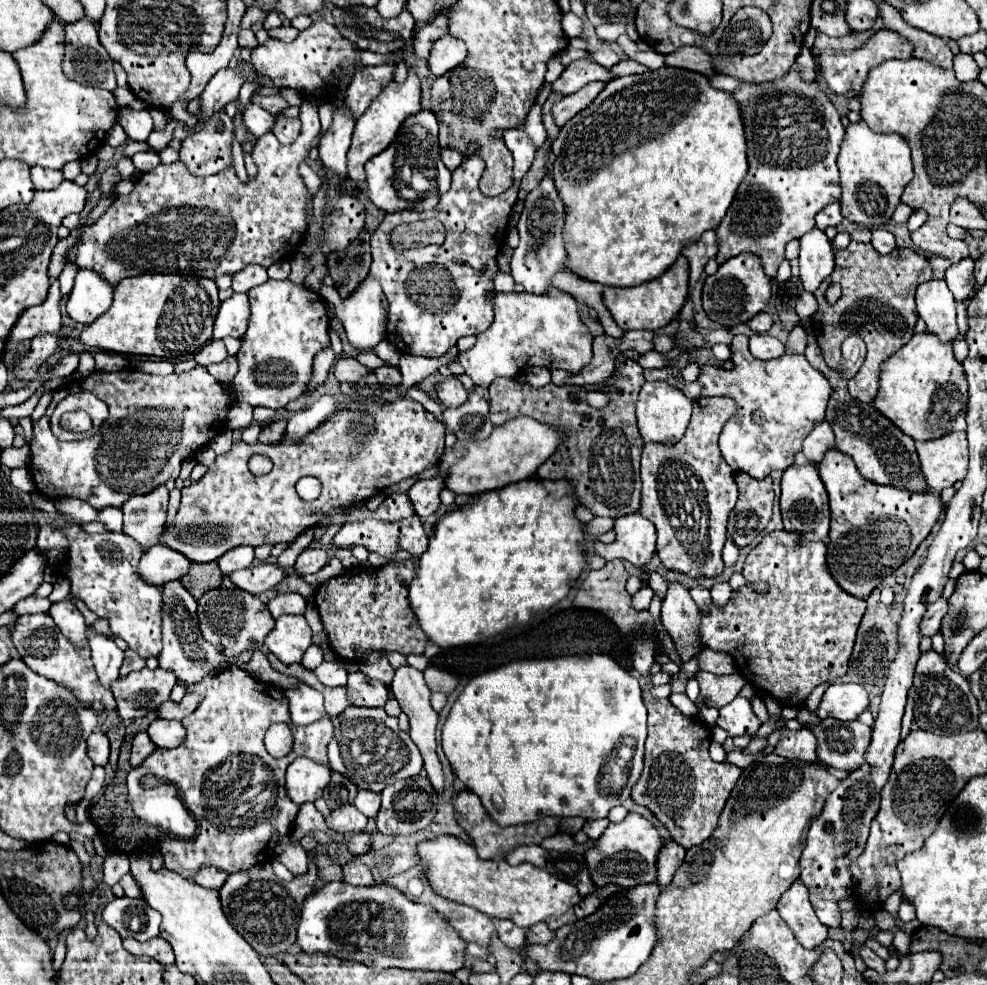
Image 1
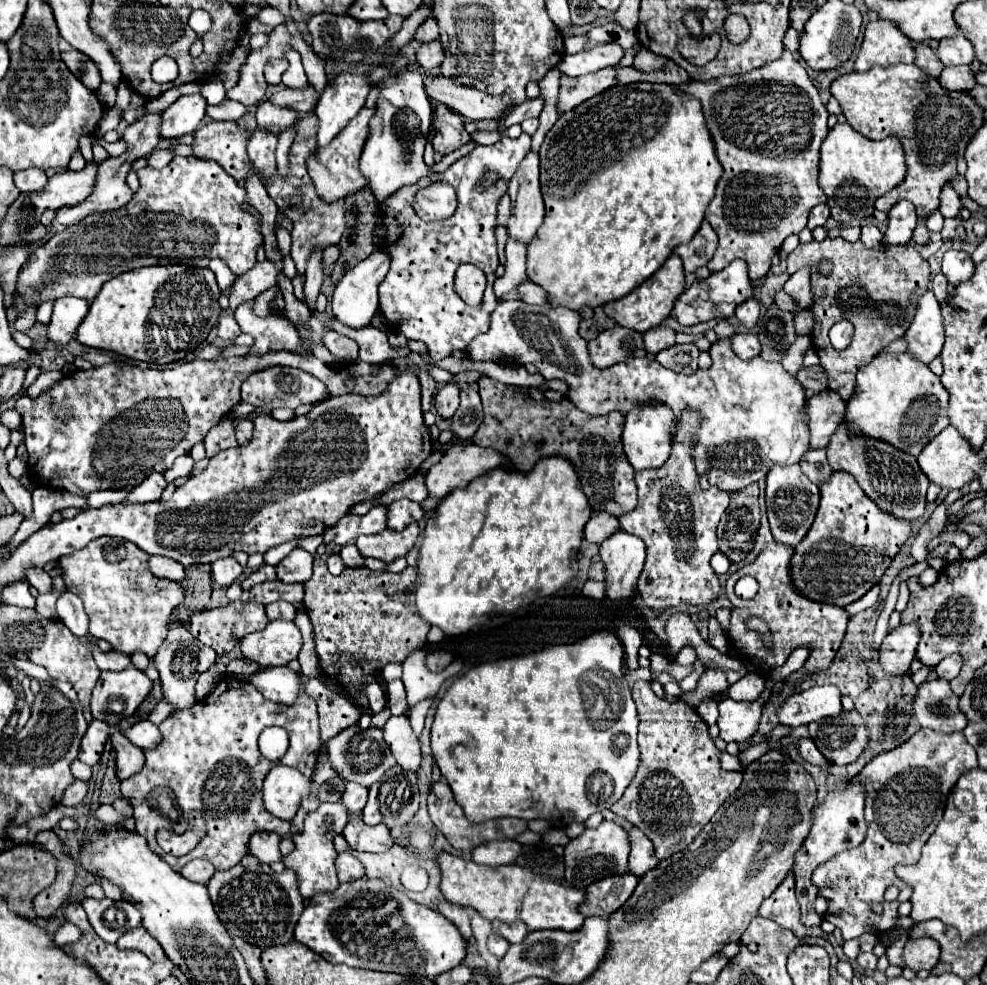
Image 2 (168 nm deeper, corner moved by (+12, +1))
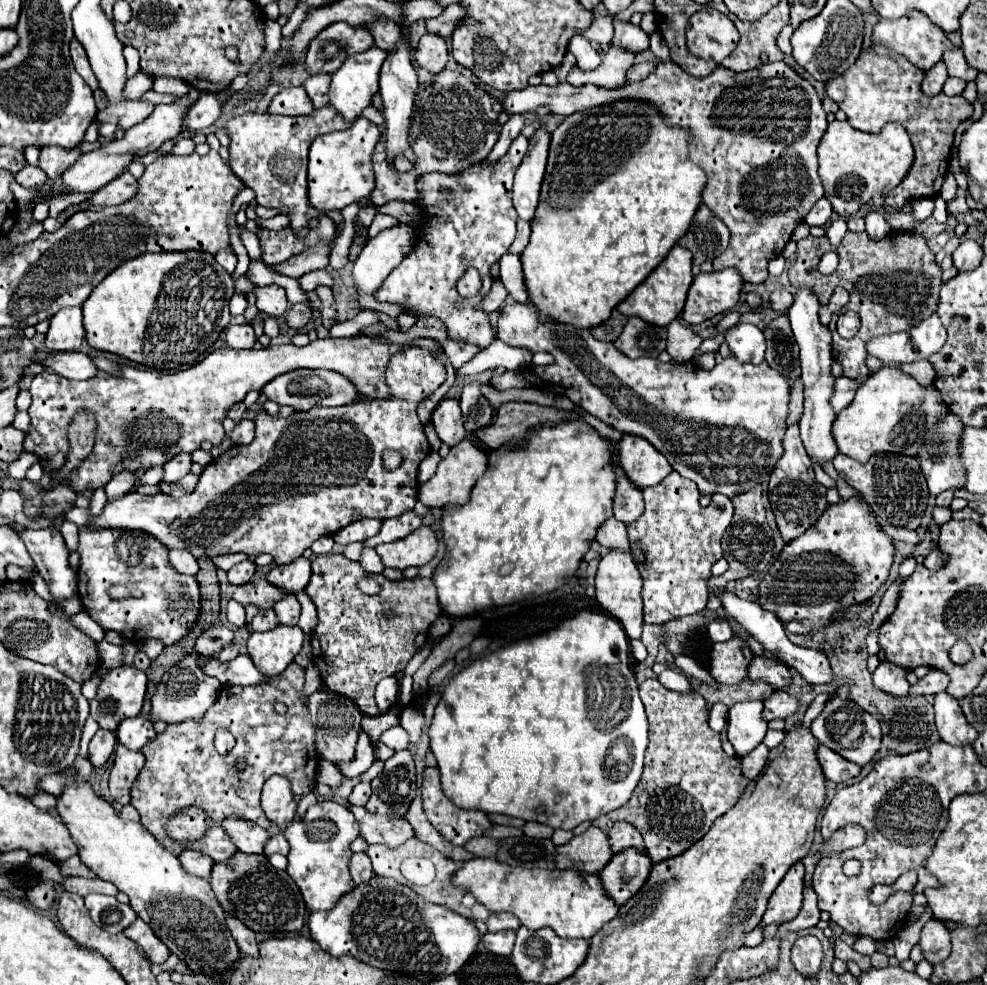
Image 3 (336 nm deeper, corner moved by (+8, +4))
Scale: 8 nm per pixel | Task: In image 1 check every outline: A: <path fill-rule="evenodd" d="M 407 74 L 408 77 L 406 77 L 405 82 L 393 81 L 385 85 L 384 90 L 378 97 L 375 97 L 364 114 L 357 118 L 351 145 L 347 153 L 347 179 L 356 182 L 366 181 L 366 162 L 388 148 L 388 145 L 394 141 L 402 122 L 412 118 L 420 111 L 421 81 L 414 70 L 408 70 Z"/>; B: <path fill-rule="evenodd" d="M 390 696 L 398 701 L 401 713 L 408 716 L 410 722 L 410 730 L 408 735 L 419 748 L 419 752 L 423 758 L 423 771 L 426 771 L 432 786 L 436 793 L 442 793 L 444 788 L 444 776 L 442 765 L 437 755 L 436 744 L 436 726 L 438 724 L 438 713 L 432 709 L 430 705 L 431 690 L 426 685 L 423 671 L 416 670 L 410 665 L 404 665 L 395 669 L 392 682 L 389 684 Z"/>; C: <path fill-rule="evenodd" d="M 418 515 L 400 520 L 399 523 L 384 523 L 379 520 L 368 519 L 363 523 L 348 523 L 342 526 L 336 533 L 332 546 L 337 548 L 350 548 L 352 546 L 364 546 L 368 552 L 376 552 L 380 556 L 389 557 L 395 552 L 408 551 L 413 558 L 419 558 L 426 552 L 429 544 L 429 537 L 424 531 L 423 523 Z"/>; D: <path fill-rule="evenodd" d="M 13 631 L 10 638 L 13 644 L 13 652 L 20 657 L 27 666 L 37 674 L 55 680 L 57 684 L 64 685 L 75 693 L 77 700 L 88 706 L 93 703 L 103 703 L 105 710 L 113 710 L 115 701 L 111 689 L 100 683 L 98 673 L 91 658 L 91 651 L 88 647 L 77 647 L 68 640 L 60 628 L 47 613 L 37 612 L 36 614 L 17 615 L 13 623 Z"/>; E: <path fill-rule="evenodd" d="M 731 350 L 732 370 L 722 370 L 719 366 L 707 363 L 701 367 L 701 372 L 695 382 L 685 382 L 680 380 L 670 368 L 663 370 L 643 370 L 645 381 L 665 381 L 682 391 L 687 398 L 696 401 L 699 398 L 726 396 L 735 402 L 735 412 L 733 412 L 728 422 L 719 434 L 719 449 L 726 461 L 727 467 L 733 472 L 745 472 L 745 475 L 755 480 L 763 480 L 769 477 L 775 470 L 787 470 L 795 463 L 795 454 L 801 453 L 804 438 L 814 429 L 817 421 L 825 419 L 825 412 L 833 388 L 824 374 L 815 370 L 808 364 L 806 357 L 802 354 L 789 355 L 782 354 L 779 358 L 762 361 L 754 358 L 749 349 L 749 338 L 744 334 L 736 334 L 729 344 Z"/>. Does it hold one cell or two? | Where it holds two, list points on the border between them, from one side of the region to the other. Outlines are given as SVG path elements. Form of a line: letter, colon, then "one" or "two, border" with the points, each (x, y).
A: one
B: one
C: one
D: one
E: one

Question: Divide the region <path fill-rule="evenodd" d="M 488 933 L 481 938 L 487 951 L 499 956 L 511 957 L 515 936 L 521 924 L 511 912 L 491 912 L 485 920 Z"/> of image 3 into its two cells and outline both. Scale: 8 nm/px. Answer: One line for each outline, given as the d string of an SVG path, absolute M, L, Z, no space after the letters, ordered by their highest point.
M491 912L485 923L488 932L491 933L504 930L518 931L518 928L521 926L518 918L511 912Z
M504 930L500 932L488 932L481 938L482 944L486 946L487 951L493 952L499 956L511 957L513 952L515 936L517 931Z

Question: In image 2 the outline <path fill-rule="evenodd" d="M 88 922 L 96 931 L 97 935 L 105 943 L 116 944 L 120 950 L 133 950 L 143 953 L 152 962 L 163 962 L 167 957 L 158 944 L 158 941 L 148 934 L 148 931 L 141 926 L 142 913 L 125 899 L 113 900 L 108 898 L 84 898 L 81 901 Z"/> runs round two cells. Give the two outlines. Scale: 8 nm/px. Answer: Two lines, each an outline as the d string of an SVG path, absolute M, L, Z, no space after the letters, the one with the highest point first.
M84 898L81 905L93 931L105 943L116 944L121 935L142 923L142 913L125 899Z
M140 926L137 929L132 929L121 935L116 943L120 950L133 950L143 953L152 962L163 962L167 957L158 944L158 941L148 934L144 927Z

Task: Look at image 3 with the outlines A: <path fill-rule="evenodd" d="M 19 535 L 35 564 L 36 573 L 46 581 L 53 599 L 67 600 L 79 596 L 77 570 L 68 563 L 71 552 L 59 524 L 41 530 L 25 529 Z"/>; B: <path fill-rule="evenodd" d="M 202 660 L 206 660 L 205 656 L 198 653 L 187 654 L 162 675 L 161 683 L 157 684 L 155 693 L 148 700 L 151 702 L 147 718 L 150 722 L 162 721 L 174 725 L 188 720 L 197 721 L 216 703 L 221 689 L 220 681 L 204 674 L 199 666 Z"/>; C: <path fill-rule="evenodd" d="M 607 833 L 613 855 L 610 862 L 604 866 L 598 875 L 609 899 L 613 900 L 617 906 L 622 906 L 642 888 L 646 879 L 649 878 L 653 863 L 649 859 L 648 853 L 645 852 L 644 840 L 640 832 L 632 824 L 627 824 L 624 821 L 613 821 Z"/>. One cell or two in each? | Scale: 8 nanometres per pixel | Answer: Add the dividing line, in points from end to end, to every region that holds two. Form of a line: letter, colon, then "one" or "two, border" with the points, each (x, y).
A: one
B: one
C: two, border (644, 851), (630, 847), (613, 854)

